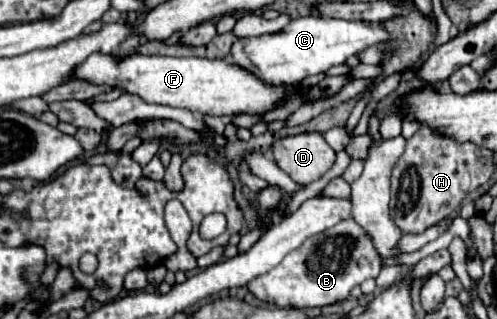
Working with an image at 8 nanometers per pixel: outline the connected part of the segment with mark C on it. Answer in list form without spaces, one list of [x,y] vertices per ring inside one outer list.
[[[298,17],[278,33],[238,39],[228,59],[232,59],[232,63],[240,63],[240,67],[248,67],[252,75],[260,75],[260,79],[268,79],[268,83],[298,83],[308,75],[328,71],[332,65],[342,65],[350,55],[386,39],[388,33],[380,27],[380,23]]]

